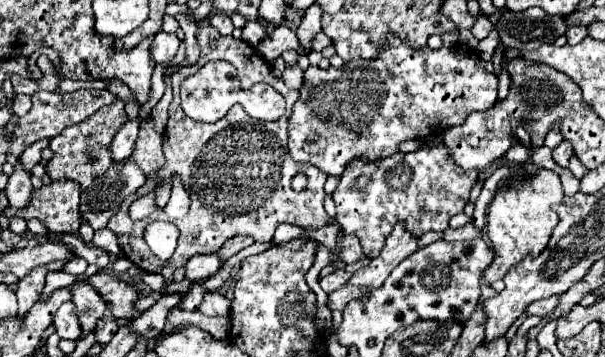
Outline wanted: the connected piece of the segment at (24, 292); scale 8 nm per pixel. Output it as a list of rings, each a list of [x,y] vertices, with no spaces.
[[[74,255],[72,259],[60,261],[60,263],[50,263],[50,265],[46,265],[46,267],[38,267],[38,269],[32,269],[26,277],[18,279],[18,291],[16,291],[16,295],[18,295],[18,321],[24,321],[26,313],[28,313],[28,311],[34,307],[34,303],[40,299],[42,289],[44,289],[44,277],[46,277],[46,273],[48,273],[48,271],[58,271],[58,269],[62,269],[64,263],[72,261],[75,257]]]

